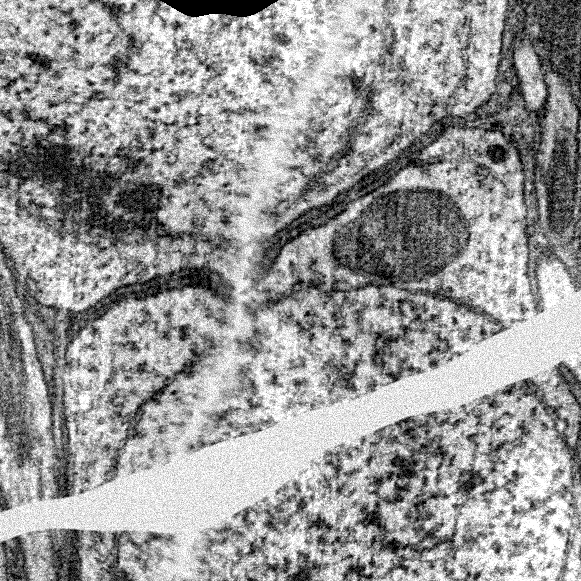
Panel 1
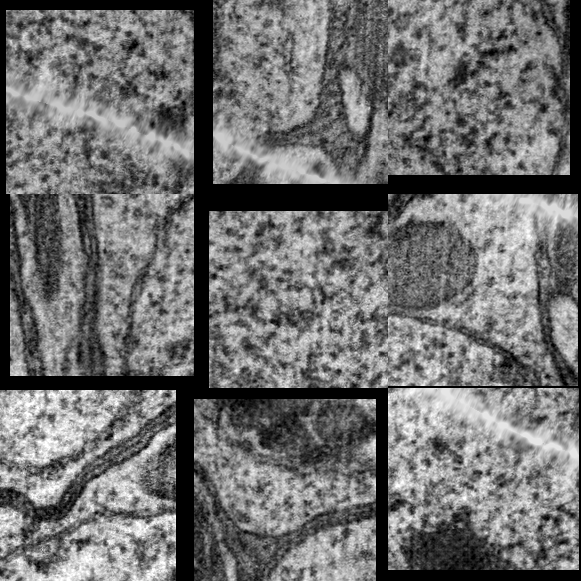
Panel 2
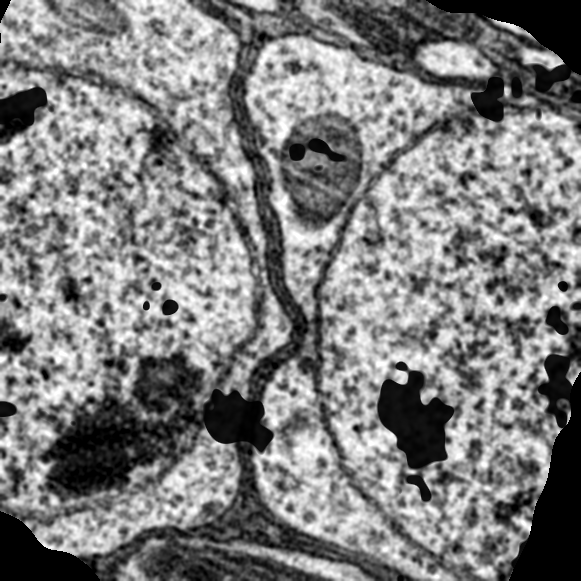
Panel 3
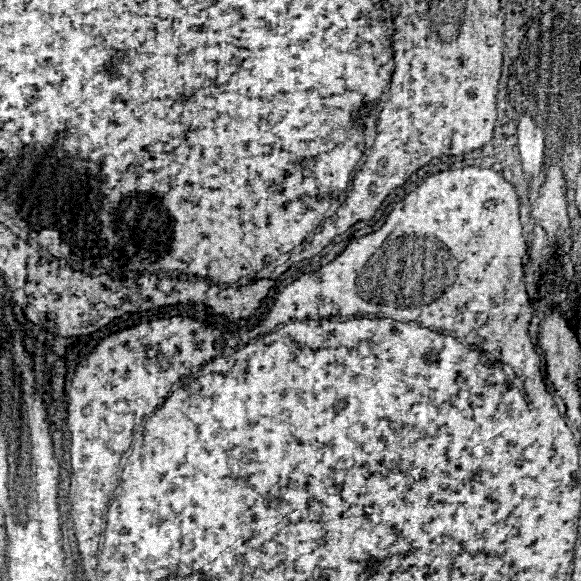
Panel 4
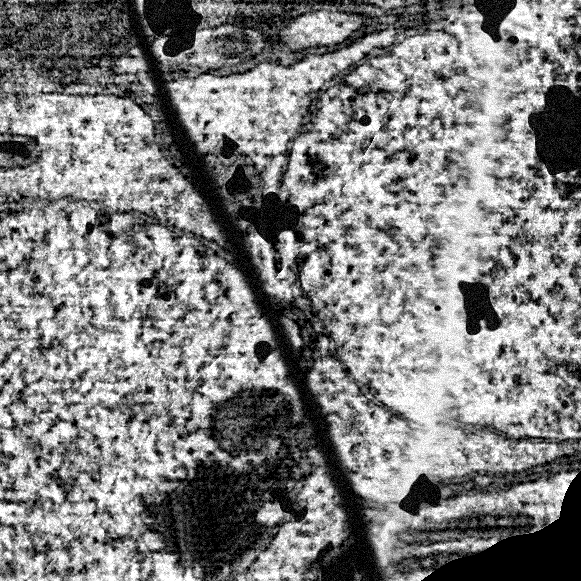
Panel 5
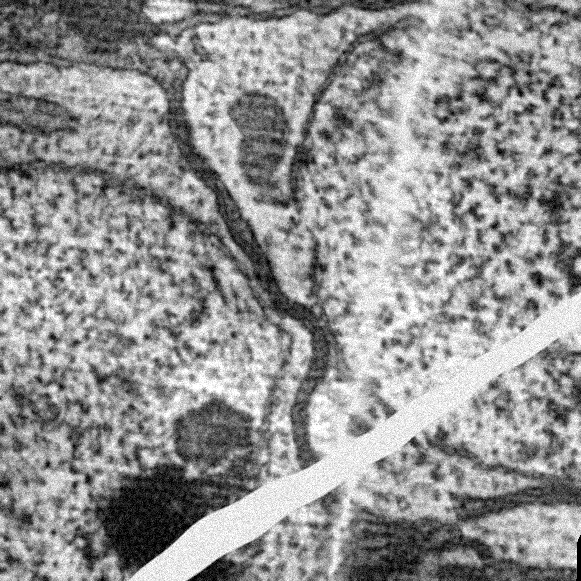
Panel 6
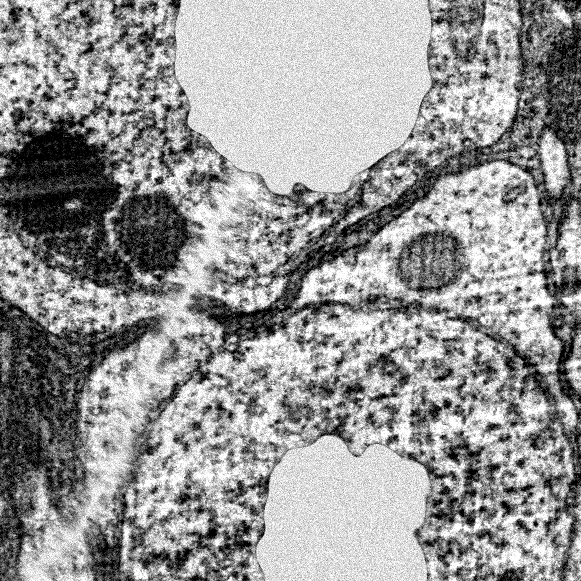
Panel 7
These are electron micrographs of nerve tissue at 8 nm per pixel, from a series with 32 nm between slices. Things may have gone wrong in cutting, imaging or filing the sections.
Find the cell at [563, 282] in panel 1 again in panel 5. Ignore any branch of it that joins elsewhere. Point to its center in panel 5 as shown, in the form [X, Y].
[319, 28]

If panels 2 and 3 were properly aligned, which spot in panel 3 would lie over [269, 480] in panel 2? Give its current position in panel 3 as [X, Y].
[182, 473]

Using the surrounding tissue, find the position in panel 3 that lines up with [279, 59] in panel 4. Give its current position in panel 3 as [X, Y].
[76, 189]

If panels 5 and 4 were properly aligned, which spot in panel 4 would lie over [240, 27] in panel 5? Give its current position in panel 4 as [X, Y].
[570, 285]

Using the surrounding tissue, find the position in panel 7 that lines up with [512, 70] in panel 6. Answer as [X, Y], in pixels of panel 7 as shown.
[505, 498]

